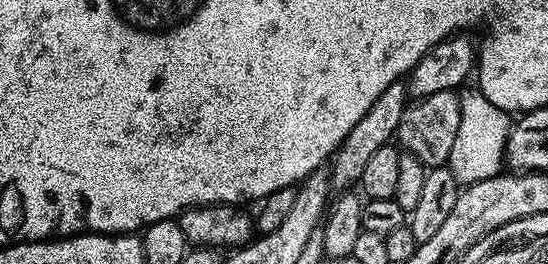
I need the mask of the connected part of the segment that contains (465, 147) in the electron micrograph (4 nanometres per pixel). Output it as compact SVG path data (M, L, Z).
M472 90L460 96L459 134L455 136L455 146L451 149L447 164L449 172L461 185L487 181L502 174L505 148L509 145L510 116L491 105L491 101L487 101L487 97L483 97L480 90Z

